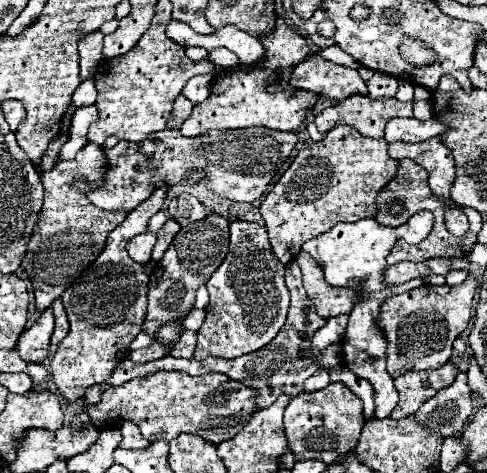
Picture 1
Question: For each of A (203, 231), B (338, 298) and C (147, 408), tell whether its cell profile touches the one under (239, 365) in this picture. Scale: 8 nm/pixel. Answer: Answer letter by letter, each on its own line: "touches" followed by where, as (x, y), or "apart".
A: touches (147, 361)
B: touches (306, 292)
C: touches (182, 373)

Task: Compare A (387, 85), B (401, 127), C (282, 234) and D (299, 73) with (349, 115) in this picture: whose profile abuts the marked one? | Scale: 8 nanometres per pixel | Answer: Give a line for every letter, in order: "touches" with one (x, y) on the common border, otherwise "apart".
A: touches (380, 97)
B: touches (392, 118)
C: touches (355, 130)
D: touches (351, 96)

